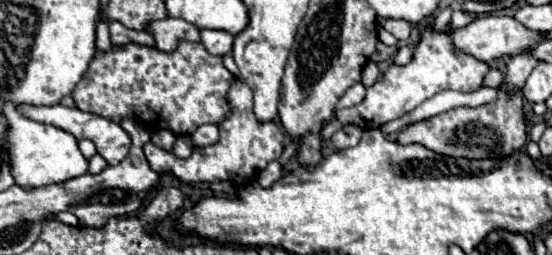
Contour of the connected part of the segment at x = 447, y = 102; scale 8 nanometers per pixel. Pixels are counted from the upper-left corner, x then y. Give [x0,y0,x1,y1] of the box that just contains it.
[379,89,495,135]

